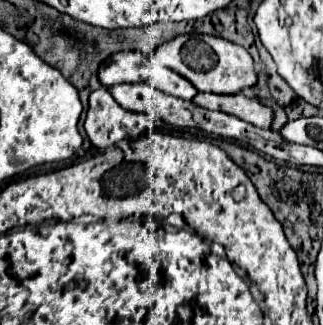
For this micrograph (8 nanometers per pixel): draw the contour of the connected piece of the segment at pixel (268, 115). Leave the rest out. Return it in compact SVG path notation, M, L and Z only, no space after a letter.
M199 92L193 102L207 110L221 110L225 114L237 116L239 120L245 120L253 126L271 128L273 122L273 110L265 104L261 104L257 98L249 98L245 94L227 94L227 96L215 96L215 94L203 94Z

